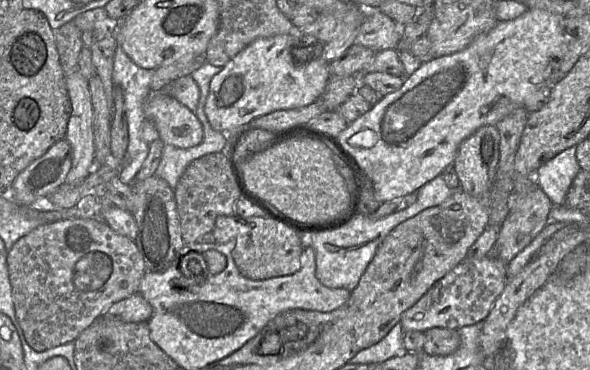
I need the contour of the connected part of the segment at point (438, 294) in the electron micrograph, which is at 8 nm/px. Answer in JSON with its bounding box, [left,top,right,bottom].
[400,257,508,332]

